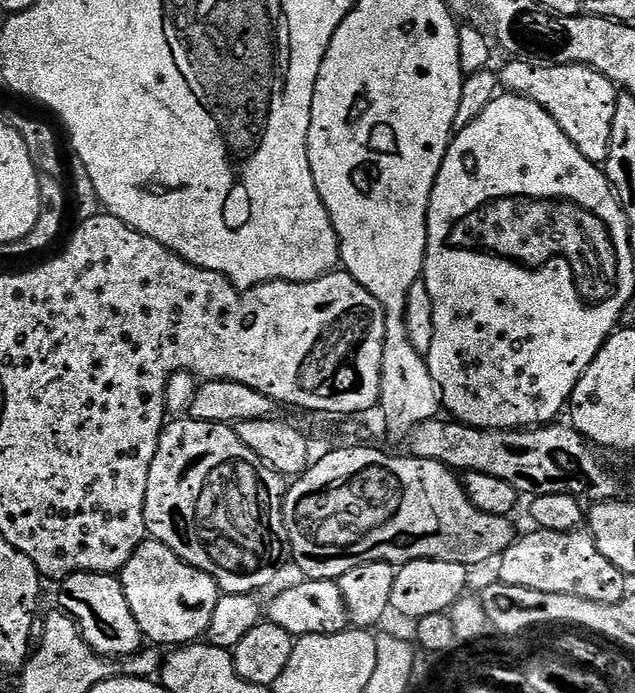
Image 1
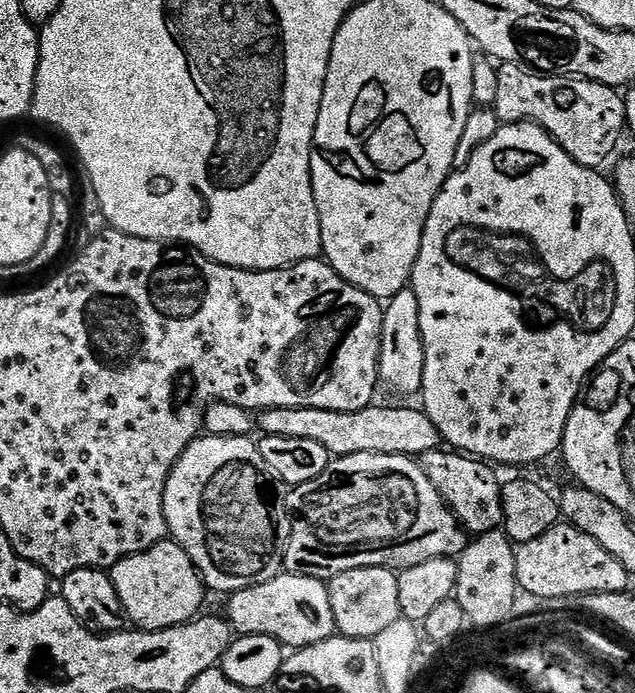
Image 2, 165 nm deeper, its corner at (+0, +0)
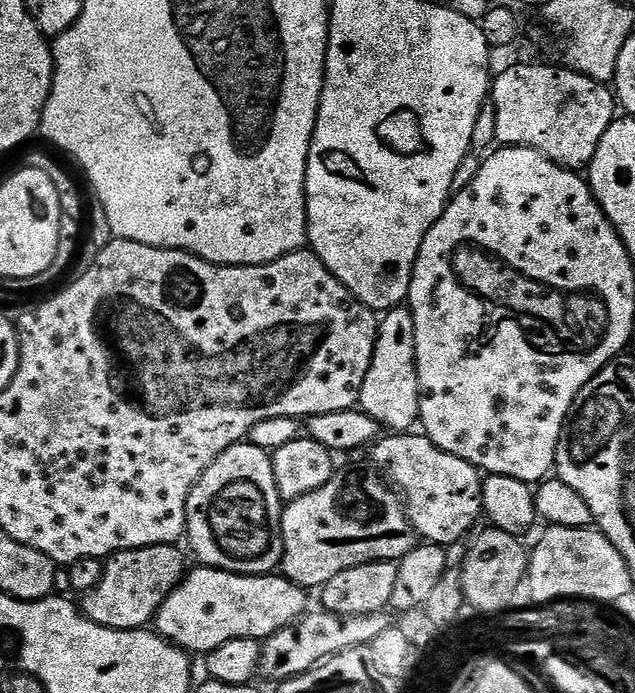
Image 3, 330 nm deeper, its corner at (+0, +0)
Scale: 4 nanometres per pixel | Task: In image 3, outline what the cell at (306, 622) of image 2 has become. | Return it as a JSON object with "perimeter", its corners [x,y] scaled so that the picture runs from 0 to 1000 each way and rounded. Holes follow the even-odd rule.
{"perimeter":[[[309,817],[246,883],[244,911],[279,935],[326,944],[364,924],[417,925],[480,887],[487,856],[446,828],[383,831],[348,820]]]}

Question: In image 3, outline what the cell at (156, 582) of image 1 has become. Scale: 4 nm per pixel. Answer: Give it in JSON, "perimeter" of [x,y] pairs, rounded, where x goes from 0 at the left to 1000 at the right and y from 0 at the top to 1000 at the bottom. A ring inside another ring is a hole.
{"perimeter":[[[244,785],[228,791],[198,791],[169,804],[164,827],[151,846],[131,856],[129,882],[154,903],[180,909],[231,908],[246,883],[293,830],[290,802],[277,785]]]}

